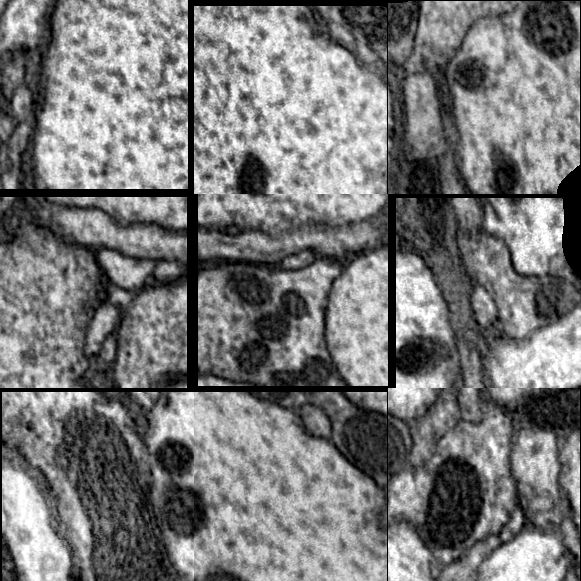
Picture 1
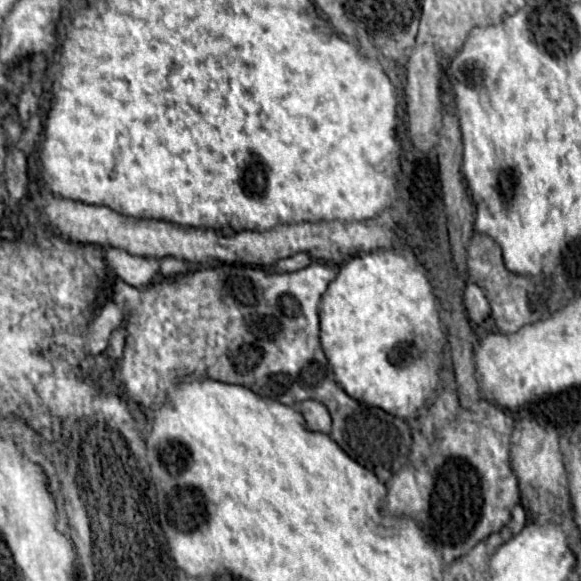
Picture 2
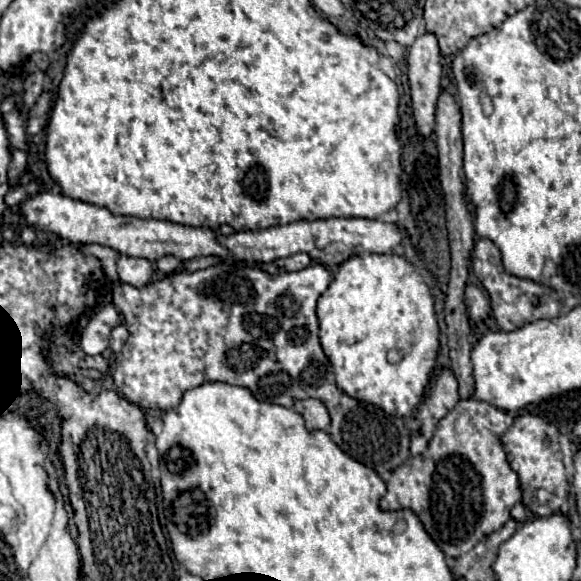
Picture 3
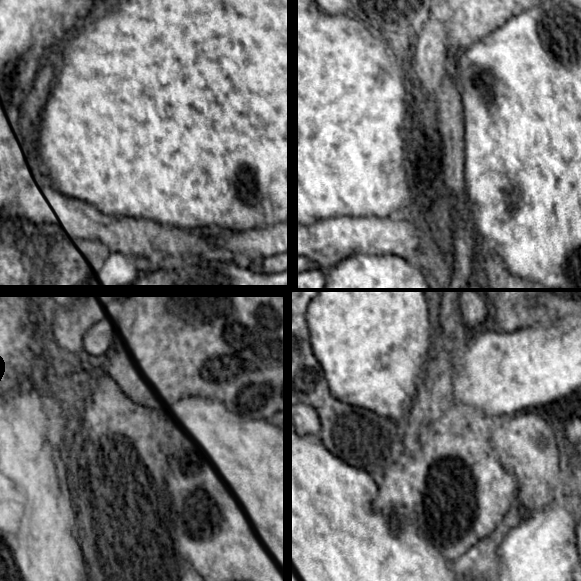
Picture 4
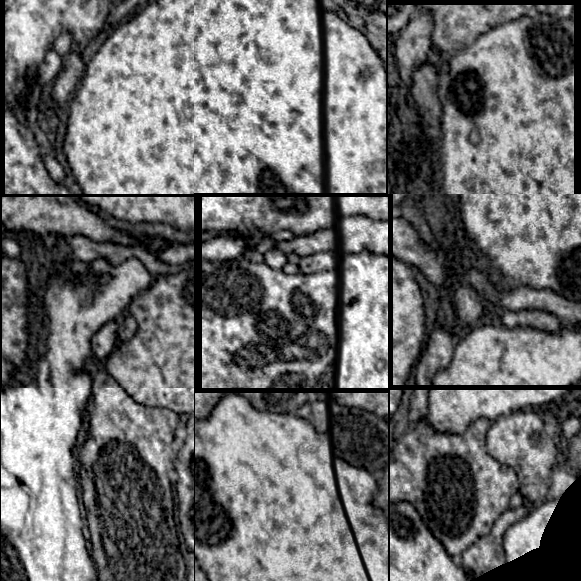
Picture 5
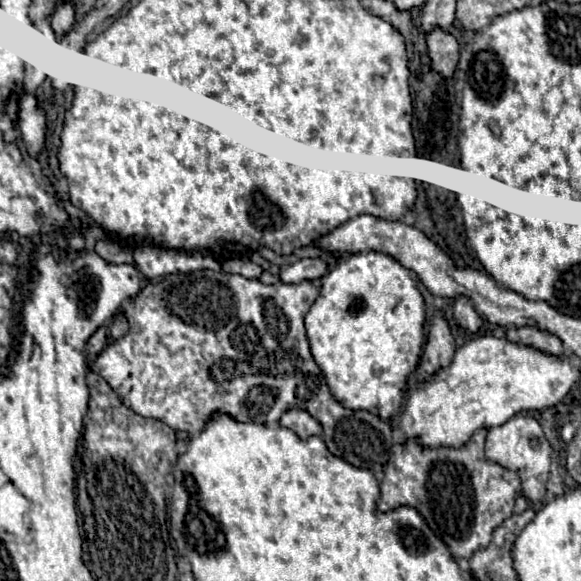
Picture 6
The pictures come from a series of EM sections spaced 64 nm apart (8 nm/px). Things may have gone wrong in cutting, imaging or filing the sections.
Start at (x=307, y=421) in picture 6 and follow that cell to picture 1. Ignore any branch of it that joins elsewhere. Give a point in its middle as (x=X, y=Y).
(x=318, y=425)

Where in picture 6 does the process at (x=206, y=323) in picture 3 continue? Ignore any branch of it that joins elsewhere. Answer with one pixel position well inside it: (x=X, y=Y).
(x=206, y=342)

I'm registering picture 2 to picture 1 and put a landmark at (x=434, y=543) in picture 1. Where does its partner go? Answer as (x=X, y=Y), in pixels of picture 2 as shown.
(x=435, y=543)

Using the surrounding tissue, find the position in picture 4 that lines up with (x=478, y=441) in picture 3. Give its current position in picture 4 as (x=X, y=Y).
(x=474, y=445)

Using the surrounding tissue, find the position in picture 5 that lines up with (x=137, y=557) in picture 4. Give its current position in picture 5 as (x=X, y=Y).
(x=142, y=555)

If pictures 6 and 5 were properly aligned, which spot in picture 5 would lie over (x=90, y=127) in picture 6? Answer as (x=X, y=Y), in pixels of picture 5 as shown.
(x=104, y=114)

